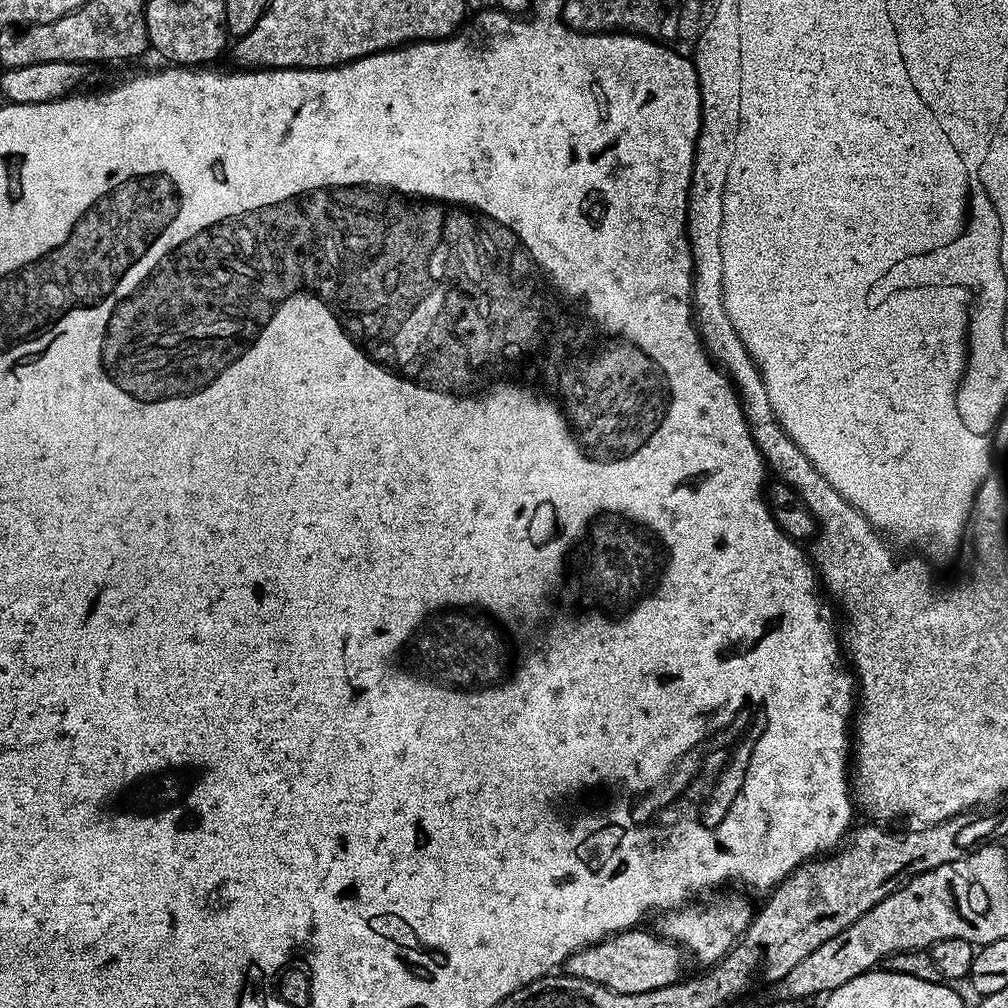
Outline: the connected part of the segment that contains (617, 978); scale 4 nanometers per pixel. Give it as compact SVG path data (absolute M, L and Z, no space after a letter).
M640 931L617 932L615 936L591 944L589 948L580 948L566 961L567 975L606 986L618 994L646 994L662 986L681 983L686 976L686 953L683 947Z

